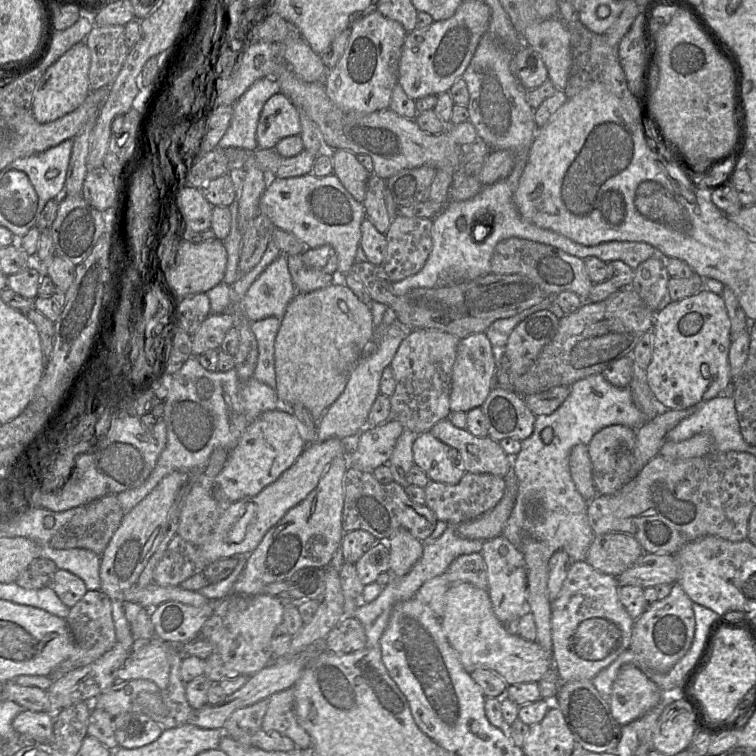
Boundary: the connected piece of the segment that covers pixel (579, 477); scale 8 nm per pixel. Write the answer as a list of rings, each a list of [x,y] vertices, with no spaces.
[[[578,444],[571,450],[570,471],[574,484],[587,502],[598,495],[594,486],[592,462],[588,452],[588,445]]]

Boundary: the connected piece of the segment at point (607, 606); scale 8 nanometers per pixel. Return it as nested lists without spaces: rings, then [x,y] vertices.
[[[586,560],[573,562],[570,566],[562,588],[551,605],[553,661],[561,683],[592,680],[620,654],[629,649],[635,620],[620,601],[619,587],[618,576],[602,573]]]

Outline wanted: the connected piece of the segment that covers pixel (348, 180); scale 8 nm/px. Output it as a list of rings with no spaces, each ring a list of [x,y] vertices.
[[[343,149],[328,151],[332,156],[333,173],[351,196],[362,203],[366,196],[367,181],[371,173],[357,160],[353,152]]]

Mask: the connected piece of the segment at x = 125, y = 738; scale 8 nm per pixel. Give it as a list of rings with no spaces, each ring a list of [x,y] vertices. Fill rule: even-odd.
[[[127,712],[113,717],[113,728],[118,747],[134,749],[157,740],[162,727],[146,715]]]

